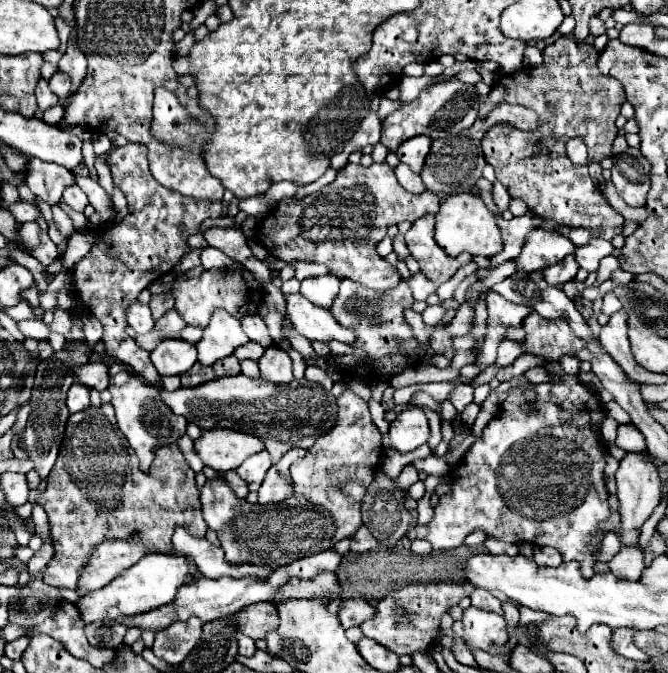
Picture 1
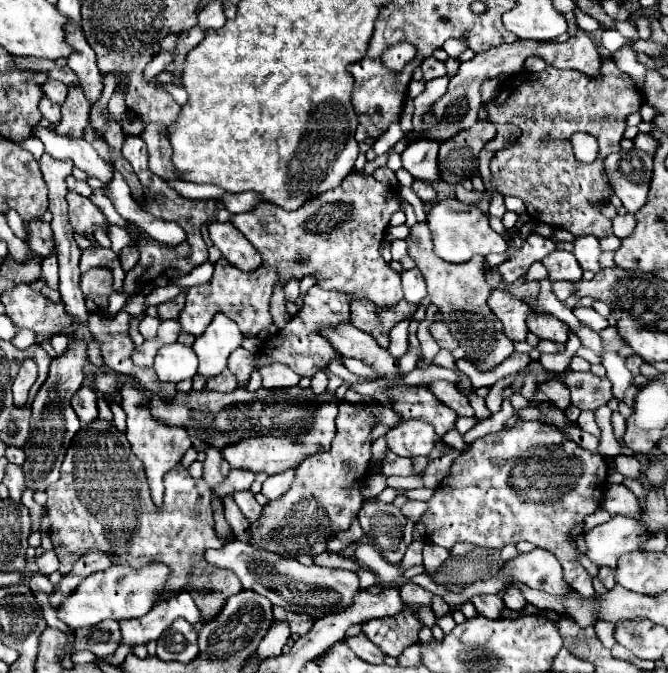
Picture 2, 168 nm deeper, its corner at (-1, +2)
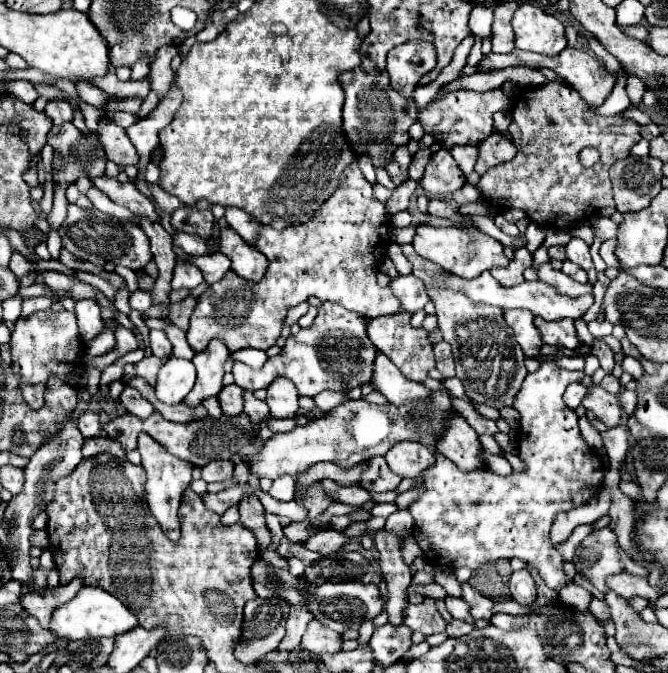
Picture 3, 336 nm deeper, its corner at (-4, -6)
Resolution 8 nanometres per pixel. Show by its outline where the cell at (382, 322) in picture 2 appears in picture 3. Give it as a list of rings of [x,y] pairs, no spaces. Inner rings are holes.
[[[407,311],[371,319],[371,321],[367,321],[367,337],[381,353],[385,353],[401,369],[401,373],[405,373],[405,377],[421,383],[421,381],[429,379],[427,373],[429,373],[429,369],[435,367],[435,355],[433,355],[433,345],[427,339],[427,331],[413,329],[409,325],[409,319],[411,319],[411,315]]]

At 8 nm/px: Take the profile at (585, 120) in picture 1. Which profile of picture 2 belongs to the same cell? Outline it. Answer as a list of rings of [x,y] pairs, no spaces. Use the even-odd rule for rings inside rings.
[[[602,59],[602,77],[600,79],[588,79],[586,75],[578,71],[562,71],[554,67],[546,67],[544,73],[528,73],[520,71],[518,75],[510,77],[506,81],[504,91],[488,103],[488,111],[494,123],[514,123],[524,133],[518,139],[518,143],[510,149],[502,149],[494,155],[490,163],[490,183],[492,187],[502,195],[514,195],[520,197],[526,205],[528,215],[534,221],[546,221],[550,227],[560,227],[570,231],[574,237],[578,235],[594,235],[594,237],[606,237],[612,233],[612,221],[606,219],[598,211],[598,203],[612,197],[612,187],[604,173],[604,157],[620,151],[620,141],[626,131],[626,117],[638,111],[642,105],[642,95],[638,93],[634,81],[626,77],[626,73],[618,71],[616,63],[610,59]],[[576,131],[586,131],[598,139],[600,145],[600,157],[594,163],[580,163],[570,145],[570,137]]]

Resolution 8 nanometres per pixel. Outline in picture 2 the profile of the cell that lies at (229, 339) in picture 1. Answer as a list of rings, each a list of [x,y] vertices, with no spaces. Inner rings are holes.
[[[218,313],[214,321],[208,325],[208,329],[196,337],[192,349],[200,359],[198,373],[202,377],[216,377],[226,369],[228,355],[240,347],[244,341],[244,335],[240,333],[238,325],[230,321],[226,315]]]

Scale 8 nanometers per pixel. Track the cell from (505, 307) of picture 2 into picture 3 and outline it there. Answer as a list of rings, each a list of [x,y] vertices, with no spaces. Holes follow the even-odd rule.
[[[509,309],[503,313],[507,325],[513,329],[517,343],[521,345],[523,353],[527,357],[539,355],[539,347],[543,345],[535,325],[533,325],[533,313],[525,313],[525,309]]]

